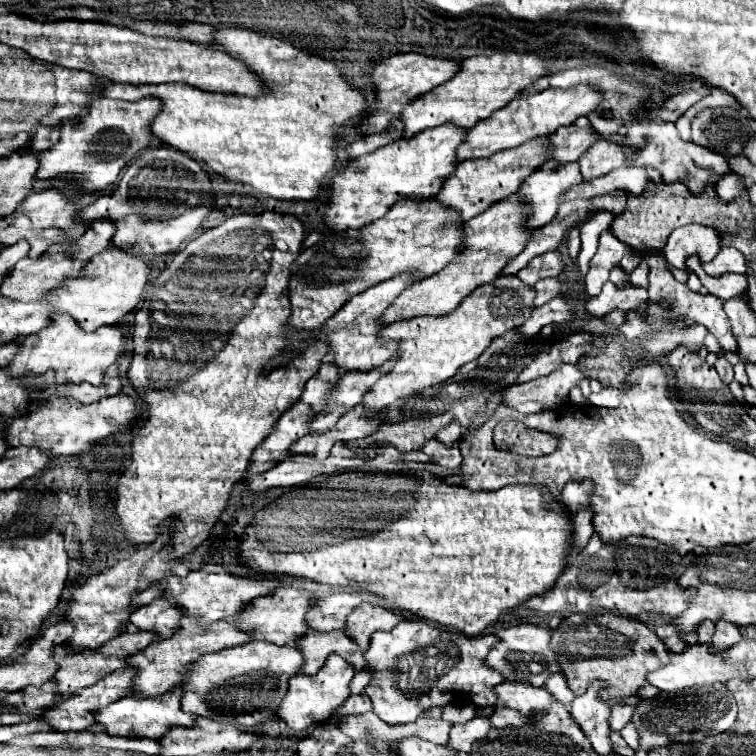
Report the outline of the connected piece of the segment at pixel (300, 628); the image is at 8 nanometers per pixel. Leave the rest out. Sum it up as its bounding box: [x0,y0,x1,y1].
[235,588,313,644]

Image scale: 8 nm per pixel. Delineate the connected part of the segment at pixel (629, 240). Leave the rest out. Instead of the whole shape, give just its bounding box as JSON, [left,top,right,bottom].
[611,184,683,252]

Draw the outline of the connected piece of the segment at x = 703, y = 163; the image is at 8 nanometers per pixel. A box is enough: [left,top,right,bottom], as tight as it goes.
[617,122,731,192]

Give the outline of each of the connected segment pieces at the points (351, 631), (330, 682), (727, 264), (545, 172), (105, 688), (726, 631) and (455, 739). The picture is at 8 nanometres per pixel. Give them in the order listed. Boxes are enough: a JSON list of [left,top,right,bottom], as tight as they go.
[[345,604,407,652],[275,654,357,732],[701,246,747,276],[517,162,583,228],[45,668,133,732],[711,620,741,652],[449,716,493,754]]

